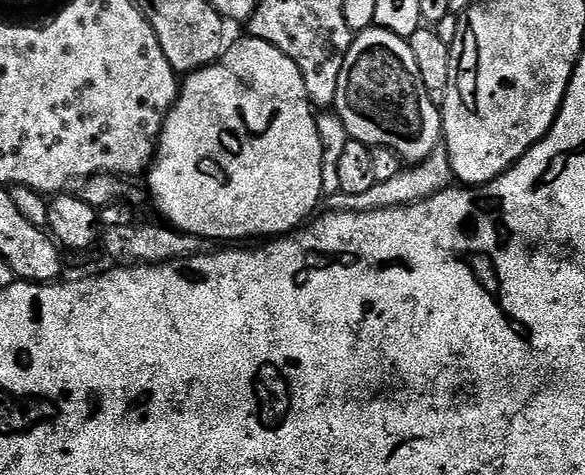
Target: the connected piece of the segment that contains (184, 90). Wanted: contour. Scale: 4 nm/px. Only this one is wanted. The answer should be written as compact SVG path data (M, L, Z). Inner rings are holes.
M251 38L243 39L238 41L237 44L229 43L216 63L208 64L195 72L189 72L183 77L178 88L176 103L168 111L168 116L164 120L164 127L160 129L156 155L153 156L151 165L146 172L146 177L148 176L146 191L151 203L154 206L156 203L157 210L168 219L164 220L179 232L204 236L206 239L215 242L221 242L221 240L248 242L251 241L248 240L251 236L275 238L295 231L317 211L315 208L319 206L320 200L322 201L324 196L322 139L319 137L318 126L316 125L318 116L314 111L312 101L308 99L306 82L302 78L298 66L293 60L286 58L286 54L282 54L282 50L270 46L270 42Z

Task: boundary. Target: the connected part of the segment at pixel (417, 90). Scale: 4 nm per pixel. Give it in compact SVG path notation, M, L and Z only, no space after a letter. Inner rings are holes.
M370 27L355 33L346 62L342 62L342 74L338 74L338 94L334 112L340 117L351 139L367 144L369 148L389 148L399 154L401 161L409 165L419 164L442 144L442 112L428 96L418 74L418 62L414 62L414 50L407 39L385 28Z

